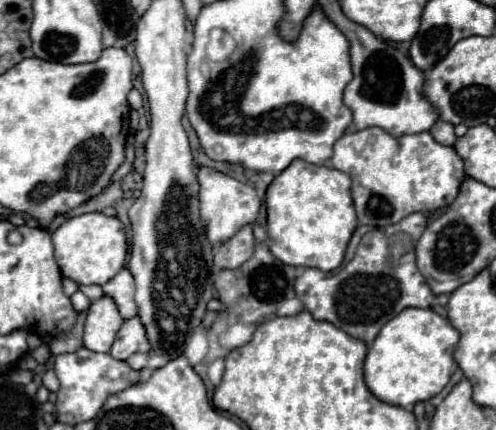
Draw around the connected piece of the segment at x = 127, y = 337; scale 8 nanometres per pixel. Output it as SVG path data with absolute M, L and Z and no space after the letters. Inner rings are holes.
M135 316L123 322L109 354L117 360L127 360L135 352L149 352L149 350L151 350L151 344L149 344L145 326L139 320L139 316Z

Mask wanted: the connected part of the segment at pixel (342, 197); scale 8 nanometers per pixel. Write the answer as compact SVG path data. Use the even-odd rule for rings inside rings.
M293 160L267 188L265 206L267 246L275 258L289 266L307 266L323 272L341 266L345 248L357 228L349 174L305 160Z

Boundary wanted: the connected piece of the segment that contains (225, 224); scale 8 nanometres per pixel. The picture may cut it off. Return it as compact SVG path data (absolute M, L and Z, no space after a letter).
M199 168L199 210L201 210L201 218L203 224L207 224L207 238L211 244L219 244L227 238L231 238L231 234L235 234L241 226L245 224L253 224L257 220L259 214L259 206L261 200L255 192L253 186L243 184L227 174L221 174L217 170L211 168Z

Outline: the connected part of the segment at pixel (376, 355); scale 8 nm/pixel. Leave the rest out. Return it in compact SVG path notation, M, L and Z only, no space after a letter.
M407 308L389 320L365 358L367 388L383 402L395 406L413 406L439 394L451 378L453 352L459 344L459 332L431 308Z

